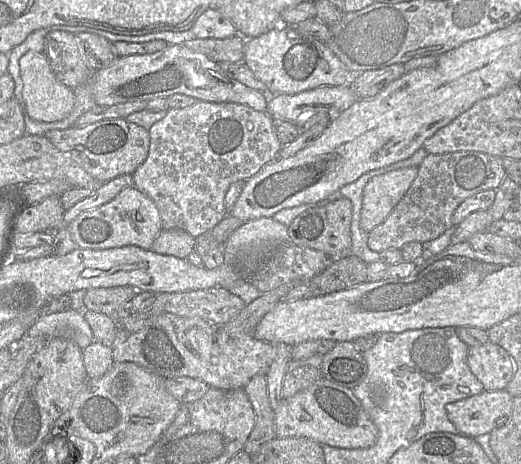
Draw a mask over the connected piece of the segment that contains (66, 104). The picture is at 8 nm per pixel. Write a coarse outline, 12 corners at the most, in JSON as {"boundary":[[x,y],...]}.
{"boundary":[[43,52],[19,61],[29,117],[54,122],[75,104]]}

